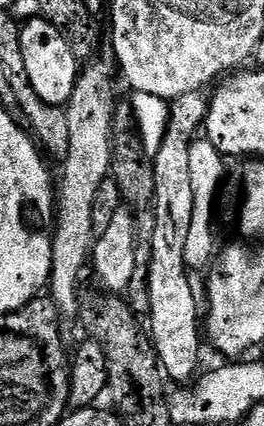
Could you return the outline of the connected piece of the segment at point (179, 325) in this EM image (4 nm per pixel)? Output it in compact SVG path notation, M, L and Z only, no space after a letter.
M202 91L173 98L164 143L160 143L160 151L152 158L154 234L149 234L148 237L150 243L148 336L154 343L154 353L158 356L163 374L171 382L180 381L176 383L189 382L199 372L200 297L199 294L198 297L194 294L194 289L190 286L191 274L185 263L184 249L193 223L194 211L189 149L196 140L194 132L197 129L199 132L206 124L206 112L209 106L210 97Z

